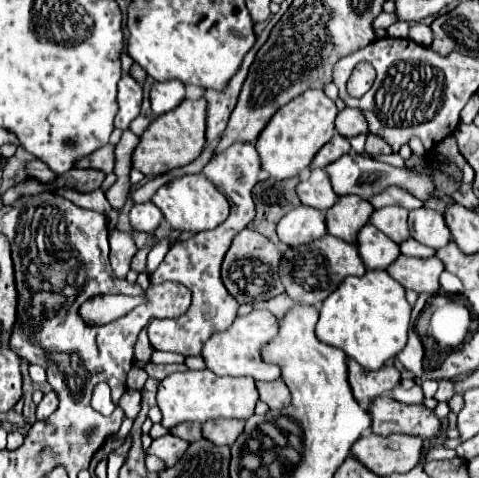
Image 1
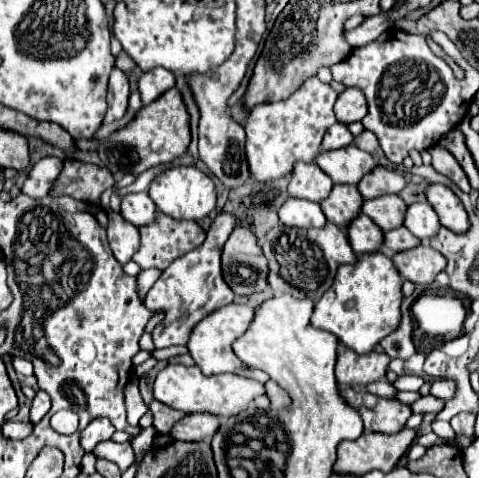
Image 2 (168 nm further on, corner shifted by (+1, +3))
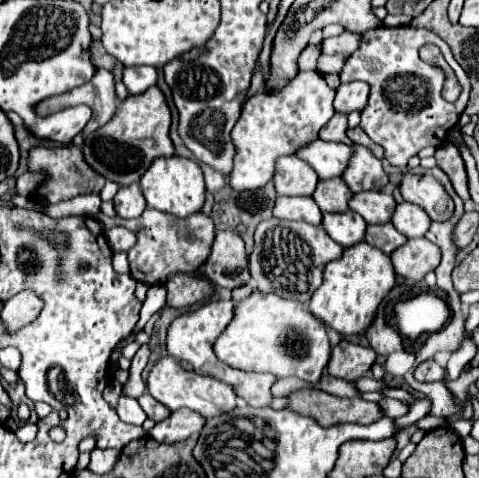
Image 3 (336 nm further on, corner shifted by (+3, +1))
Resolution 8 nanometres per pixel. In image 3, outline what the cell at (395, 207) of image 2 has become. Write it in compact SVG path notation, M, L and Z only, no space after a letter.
M381 190L357 192L349 200L349 208L355 210L357 214L361 214L367 224L385 224L385 222L391 222L395 206L397 206L395 198L385 194L385 192L381 192Z

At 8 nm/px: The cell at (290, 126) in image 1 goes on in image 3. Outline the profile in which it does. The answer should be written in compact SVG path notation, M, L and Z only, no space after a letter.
M299 72L283 90L275 94L255 94L243 106L231 140L235 144L233 170L229 174L229 186L237 192L263 188L273 180L275 160L279 156L295 154L301 146L313 142L319 130L331 120L335 90L331 90L319 72Z

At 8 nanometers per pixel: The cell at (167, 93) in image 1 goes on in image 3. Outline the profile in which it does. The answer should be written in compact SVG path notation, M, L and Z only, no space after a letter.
M151 66L143 68L125 68L123 70L123 84L127 86L129 94L141 94L149 86L157 82L157 70Z

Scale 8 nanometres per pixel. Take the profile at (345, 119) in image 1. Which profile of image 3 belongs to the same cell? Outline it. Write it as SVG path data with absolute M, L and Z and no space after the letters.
M361 80L357 82L347 82L337 88L335 96L335 110L349 114L353 110L363 110L369 98L369 86Z

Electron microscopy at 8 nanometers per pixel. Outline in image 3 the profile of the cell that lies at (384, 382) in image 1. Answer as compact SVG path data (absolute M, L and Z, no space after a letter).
M341 340L331 350L331 360L327 364L327 372L333 378L343 378L353 382L355 378L363 376L367 370L371 370L375 362L375 350L365 348L361 344L355 344L351 340Z

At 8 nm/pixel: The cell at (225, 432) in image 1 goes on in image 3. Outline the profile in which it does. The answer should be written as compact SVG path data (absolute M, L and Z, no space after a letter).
M179 408L179 412L171 412L169 418L161 420L155 424L155 428L149 432L151 438L157 442L181 442L187 440L189 436L199 436L199 432L205 426L205 418L199 416L193 410Z

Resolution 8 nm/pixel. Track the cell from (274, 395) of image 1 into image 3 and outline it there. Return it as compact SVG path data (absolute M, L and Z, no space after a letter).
M297 390L289 394L289 408L303 416L311 416L323 428L341 422L371 424L383 418L383 412L375 402L365 402L361 398L337 398L319 390Z

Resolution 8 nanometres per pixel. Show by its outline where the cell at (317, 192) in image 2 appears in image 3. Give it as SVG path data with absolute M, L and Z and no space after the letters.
M295 154L279 158L275 164L273 184L277 194L311 196L317 182L319 178L315 176L315 170L307 162L299 160Z

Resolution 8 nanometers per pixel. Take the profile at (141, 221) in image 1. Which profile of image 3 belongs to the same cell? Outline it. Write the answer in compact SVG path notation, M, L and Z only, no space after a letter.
M129 184L129 186L119 188L113 198L113 204L121 218L137 218L147 208L139 184Z

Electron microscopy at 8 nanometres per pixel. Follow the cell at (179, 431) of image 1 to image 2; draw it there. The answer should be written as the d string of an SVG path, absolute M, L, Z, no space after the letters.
M157 400L151 402L149 410L153 412L153 426L157 428L159 434L169 434L173 430L173 426L185 416L179 410L173 410L173 408L157 402Z

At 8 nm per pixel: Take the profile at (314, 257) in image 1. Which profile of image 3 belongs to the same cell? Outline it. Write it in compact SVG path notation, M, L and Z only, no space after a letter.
M271 218L271 220L263 220L263 224L259 224L255 228L255 248L249 254L249 272L261 292L271 292L271 294L277 294L283 298L309 302L313 292L323 282L321 276L323 276L325 264L331 260L337 260L341 254L343 254L343 248L335 240L329 238L329 234L323 230L323 226L311 226L307 222L287 222L287 220Z

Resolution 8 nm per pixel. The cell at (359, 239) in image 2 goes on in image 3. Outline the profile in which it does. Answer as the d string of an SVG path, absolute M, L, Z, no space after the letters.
M339 212L339 214L323 214L323 228L325 232L343 248L349 248L363 240L365 220L357 212Z

